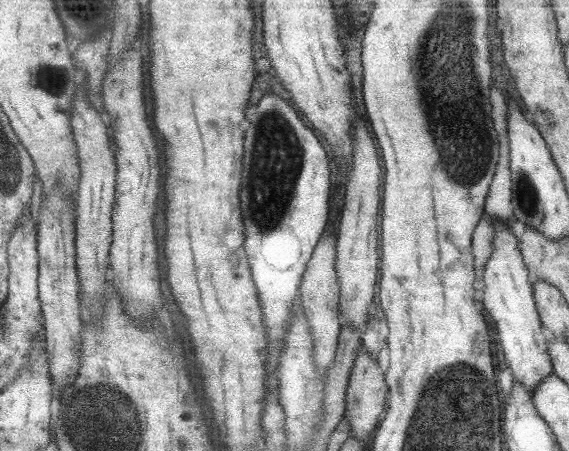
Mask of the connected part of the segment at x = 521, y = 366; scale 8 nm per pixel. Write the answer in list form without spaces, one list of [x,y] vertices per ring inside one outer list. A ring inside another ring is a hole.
[[[504,221],[495,226],[492,244],[494,251],[486,261],[483,275],[484,306],[496,324],[493,332],[497,334],[502,345],[506,365],[512,371],[514,380],[533,393],[536,385],[540,385],[544,377],[553,373],[552,358],[548,354],[549,339],[536,309],[533,285],[530,281],[533,276],[526,269],[518,239]]]

